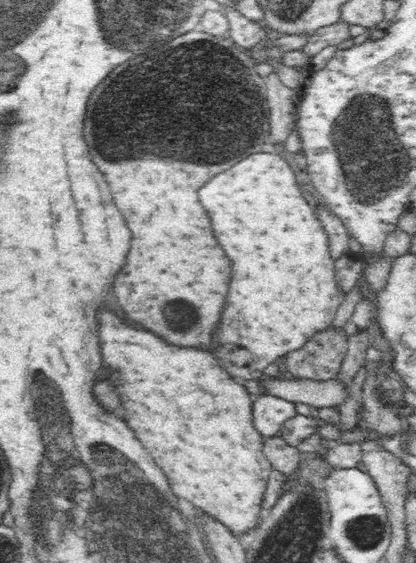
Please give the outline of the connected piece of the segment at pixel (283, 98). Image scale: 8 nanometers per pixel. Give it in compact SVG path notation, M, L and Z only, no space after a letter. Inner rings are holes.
M271 72L264 79L267 90L268 117L270 118L270 141L274 146L284 144L292 130L294 114L298 111L300 98L296 90L290 89L278 78L276 72Z

